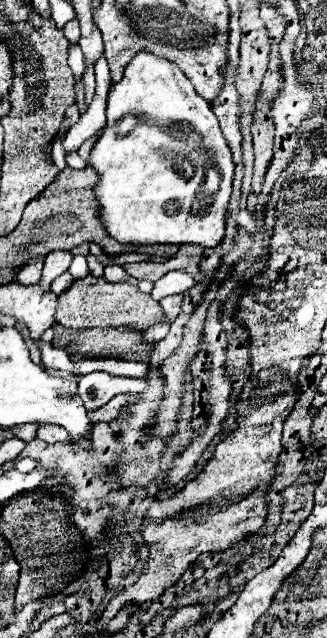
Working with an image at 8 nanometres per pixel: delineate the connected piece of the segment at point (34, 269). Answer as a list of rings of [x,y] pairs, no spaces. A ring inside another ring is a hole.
[[[44,256],[40,258],[32,258],[28,260],[28,264],[16,274],[16,282],[24,282],[24,284],[32,284],[32,282],[38,282],[38,276],[40,276],[40,270],[42,270],[42,260]]]

